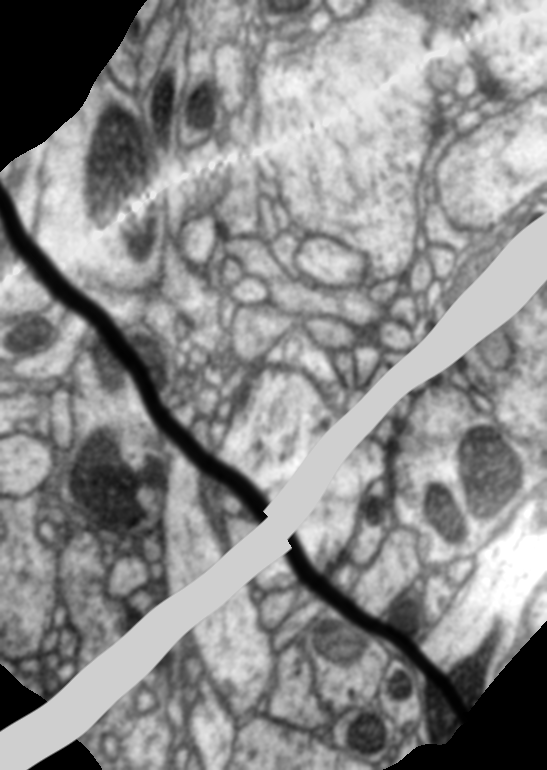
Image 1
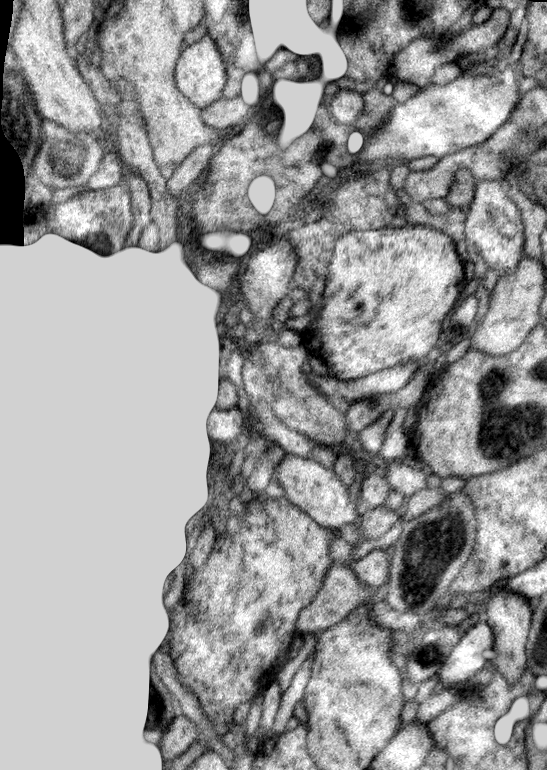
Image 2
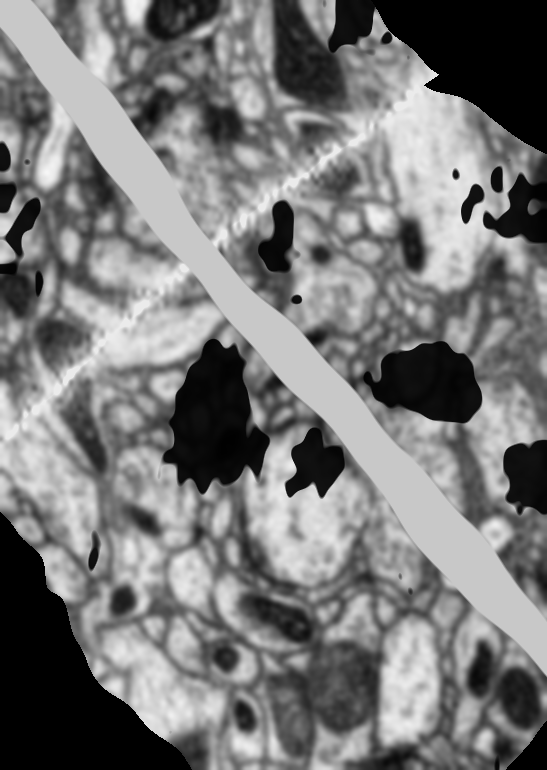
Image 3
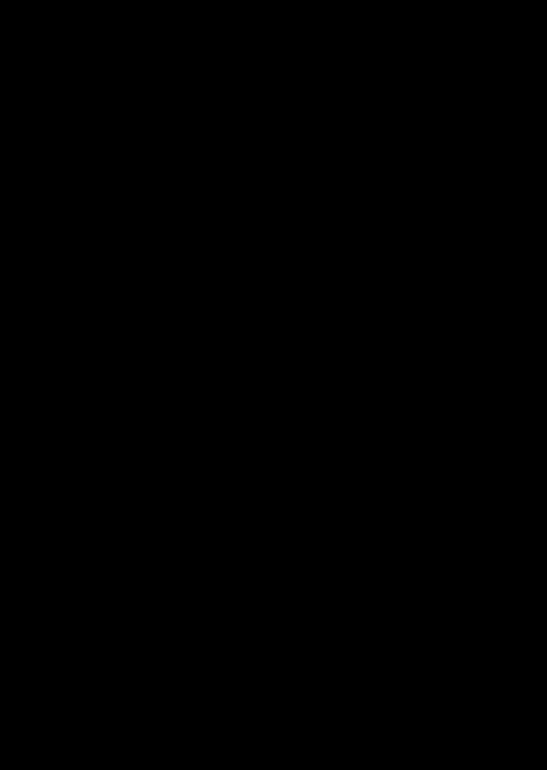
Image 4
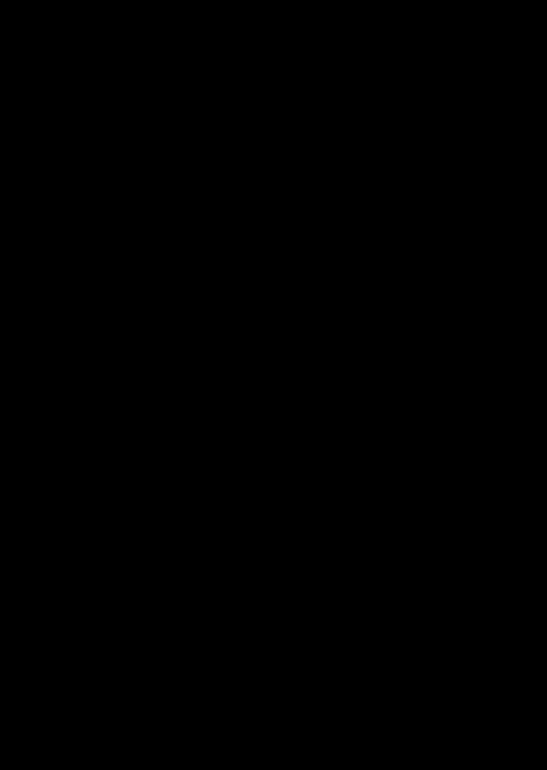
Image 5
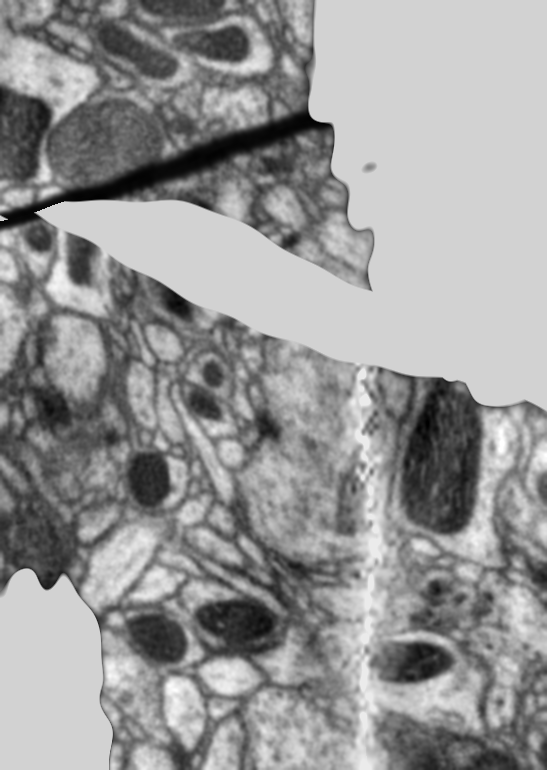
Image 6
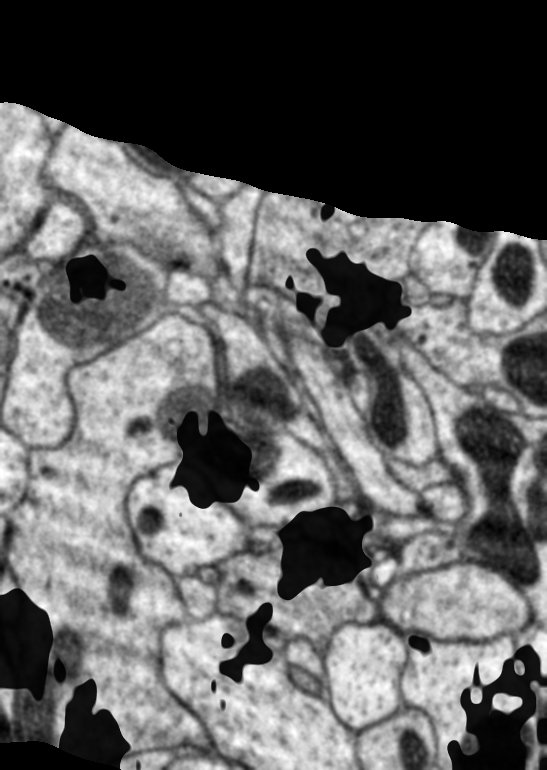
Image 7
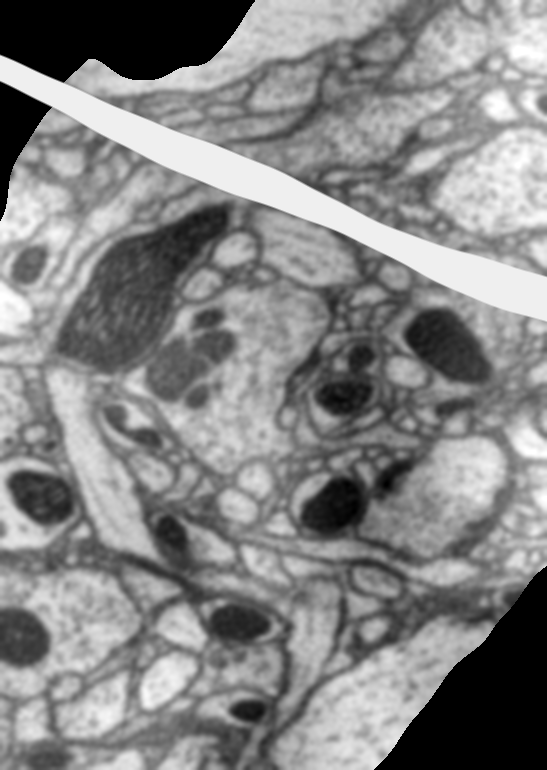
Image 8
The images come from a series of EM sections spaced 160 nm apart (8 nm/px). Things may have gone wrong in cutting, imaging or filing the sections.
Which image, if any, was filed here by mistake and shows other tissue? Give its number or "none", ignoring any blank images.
7

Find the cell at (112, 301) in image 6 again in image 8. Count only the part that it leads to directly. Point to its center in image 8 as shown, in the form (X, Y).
(524, 439)

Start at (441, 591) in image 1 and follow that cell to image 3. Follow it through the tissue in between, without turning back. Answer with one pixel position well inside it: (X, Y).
(184, 647)

